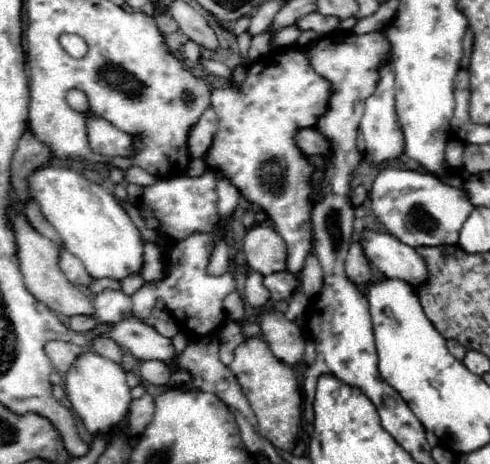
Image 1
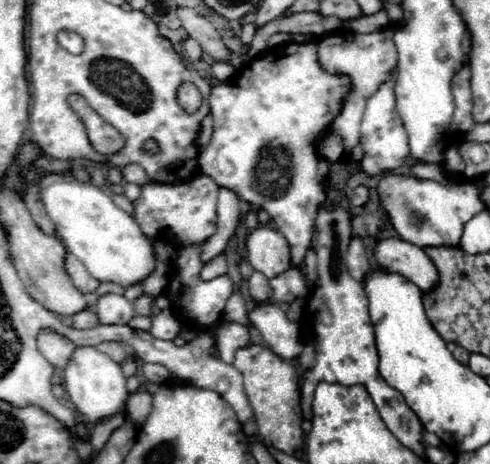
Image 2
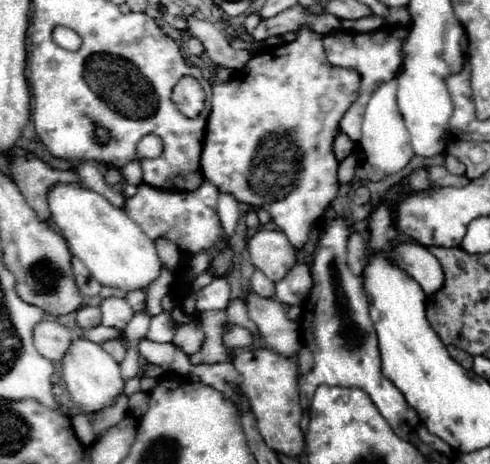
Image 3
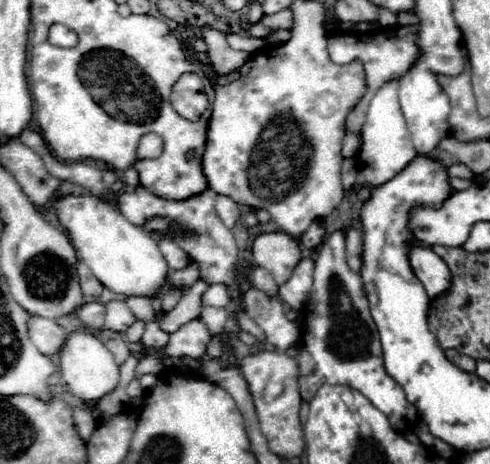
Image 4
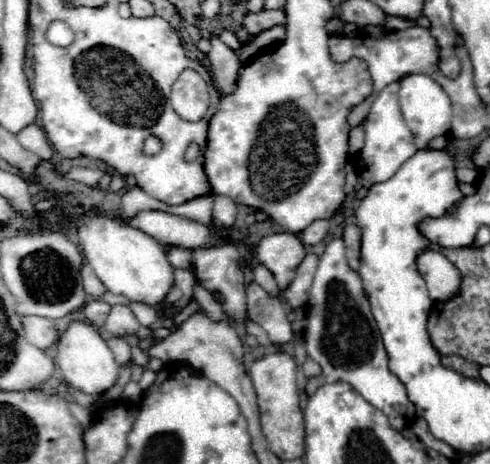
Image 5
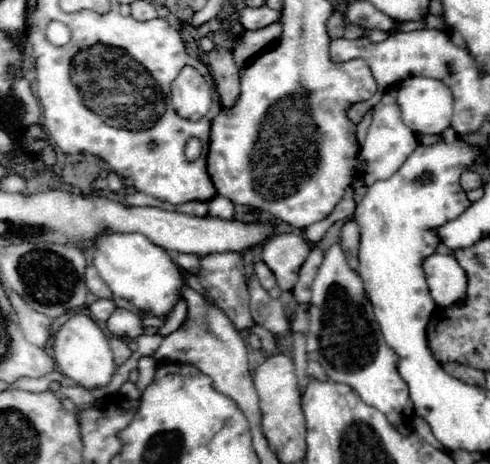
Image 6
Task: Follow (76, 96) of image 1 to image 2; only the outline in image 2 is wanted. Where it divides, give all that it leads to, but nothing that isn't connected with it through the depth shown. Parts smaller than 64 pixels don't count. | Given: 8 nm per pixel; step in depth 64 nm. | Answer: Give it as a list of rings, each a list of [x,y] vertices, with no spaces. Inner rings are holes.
[[[72,94],[68,98],[72,110],[82,118],[86,130],[88,130],[88,138],[90,144],[94,146],[96,152],[100,154],[116,154],[124,148],[124,136],[108,122],[104,122],[90,106],[88,102],[80,96],[80,94]]]

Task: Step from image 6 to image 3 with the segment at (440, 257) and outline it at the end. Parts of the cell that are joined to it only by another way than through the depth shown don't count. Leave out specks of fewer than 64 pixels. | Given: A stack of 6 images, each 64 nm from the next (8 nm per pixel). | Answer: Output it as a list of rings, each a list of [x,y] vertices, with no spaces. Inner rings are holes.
[[[396,242],[390,250],[390,260],[408,272],[428,296],[432,292],[438,292],[444,284],[440,262],[416,242]]]

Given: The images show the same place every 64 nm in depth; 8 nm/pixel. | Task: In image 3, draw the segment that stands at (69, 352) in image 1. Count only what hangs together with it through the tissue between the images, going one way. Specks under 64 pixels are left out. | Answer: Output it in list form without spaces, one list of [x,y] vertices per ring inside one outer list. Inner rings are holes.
[[[44,320],[34,328],[34,344],[44,358],[62,362],[72,344],[72,330],[54,320]]]

